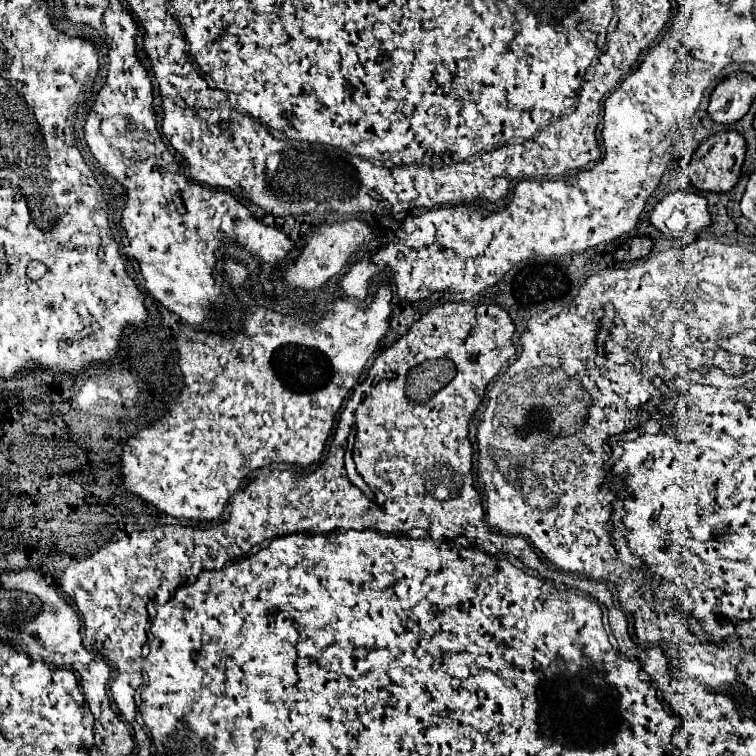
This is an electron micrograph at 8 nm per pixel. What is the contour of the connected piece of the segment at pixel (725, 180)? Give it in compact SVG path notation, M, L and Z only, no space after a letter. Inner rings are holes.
M738 132L714 134L706 142L702 142L700 148L694 152L692 162L688 166L688 178L702 192L730 192L742 172L744 154L746 154L746 140Z

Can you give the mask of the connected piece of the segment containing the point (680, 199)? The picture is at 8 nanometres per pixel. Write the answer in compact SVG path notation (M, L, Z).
M672 192L656 204L650 222L664 238L680 238L684 234L682 230L690 234L708 228L712 224L712 216L704 196L694 192Z

